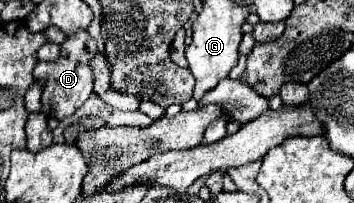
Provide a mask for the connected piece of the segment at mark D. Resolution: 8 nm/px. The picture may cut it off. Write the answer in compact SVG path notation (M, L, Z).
M77 31L77 35L67 35L67 39L61 43L61 55L57 61L39 61L33 69L33 77L37 81L45 83L41 105L43 113L47 117L53 117L57 121L73 115L93 93L93 73L89 67L89 59L95 55L97 43L87 31Z

